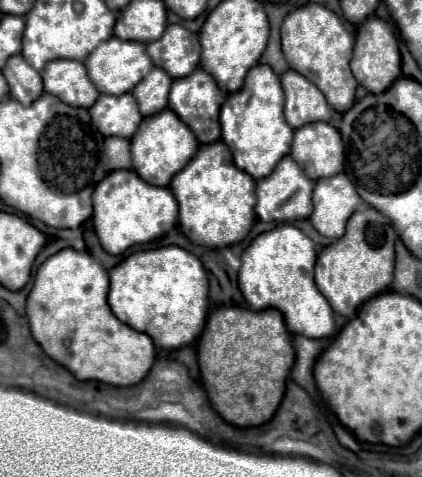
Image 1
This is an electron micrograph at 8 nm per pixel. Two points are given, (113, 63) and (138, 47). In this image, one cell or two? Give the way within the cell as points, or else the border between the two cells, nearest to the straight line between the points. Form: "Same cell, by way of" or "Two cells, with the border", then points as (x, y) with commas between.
Same cell, by way of (125, 54)

